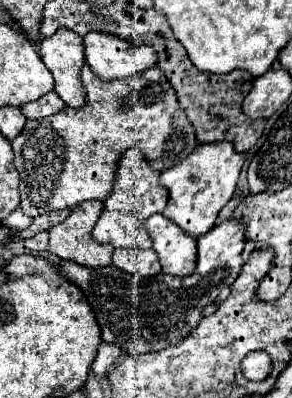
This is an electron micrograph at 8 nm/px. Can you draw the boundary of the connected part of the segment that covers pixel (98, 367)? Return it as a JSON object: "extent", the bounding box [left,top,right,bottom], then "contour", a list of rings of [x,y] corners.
{"extent":[92,342,122,376],"contour":[[[102,342],[100,348],[98,348],[98,356],[92,364],[92,372],[96,376],[104,376],[106,374],[106,368],[122,354],[122,350],[116,346],[116,344],[108,344],[108,342]]]}

